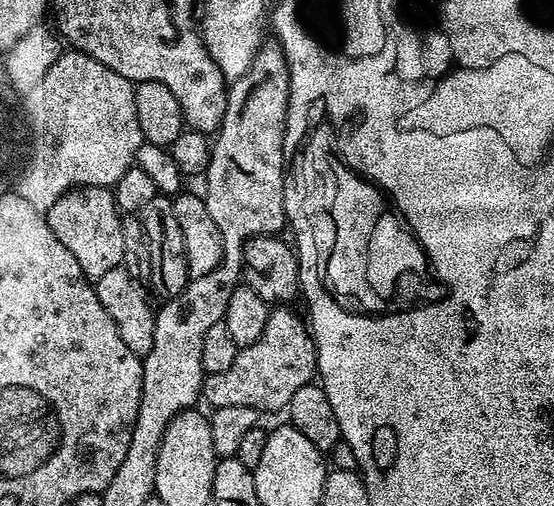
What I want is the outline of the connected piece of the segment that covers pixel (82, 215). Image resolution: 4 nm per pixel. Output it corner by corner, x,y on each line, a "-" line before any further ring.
77,187
67,191
46,212
50,229
54,229
54,237
70,249
74,261
78,261
82,273
95,281
102,273
110,273
110,269
121,266
123,261
123,218
116,207
116,198
106,187

